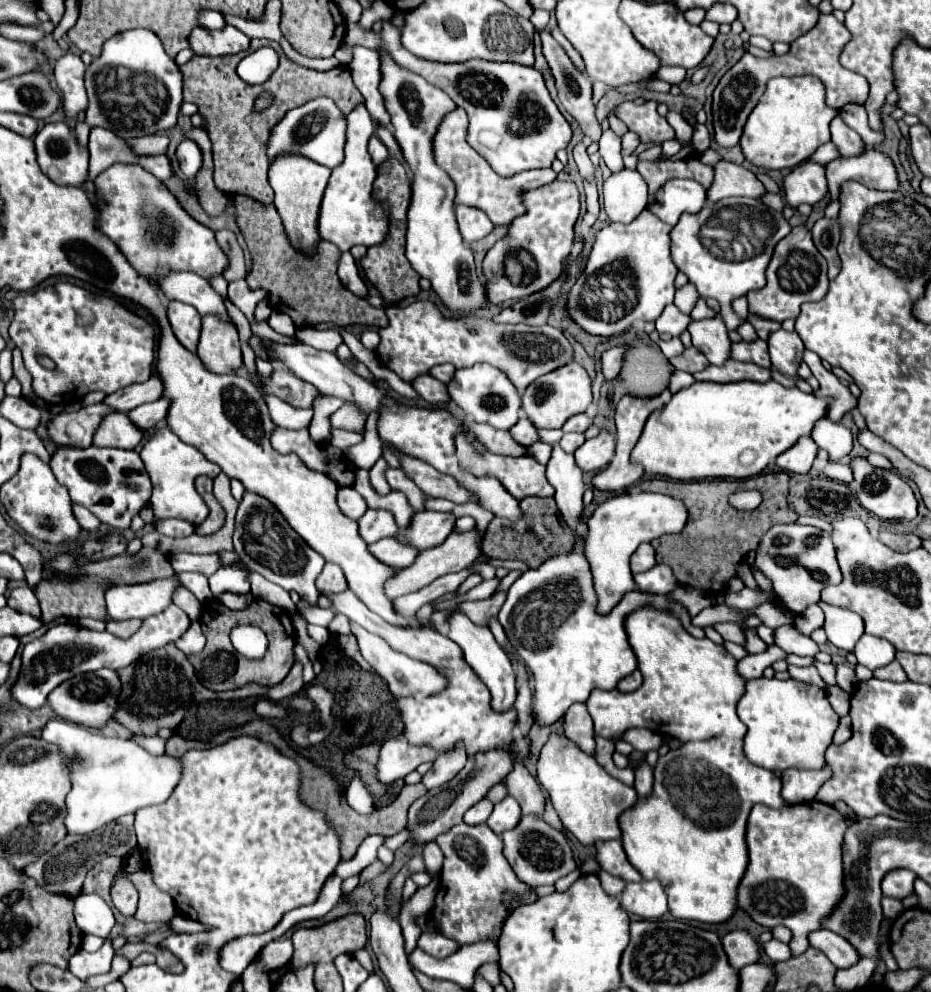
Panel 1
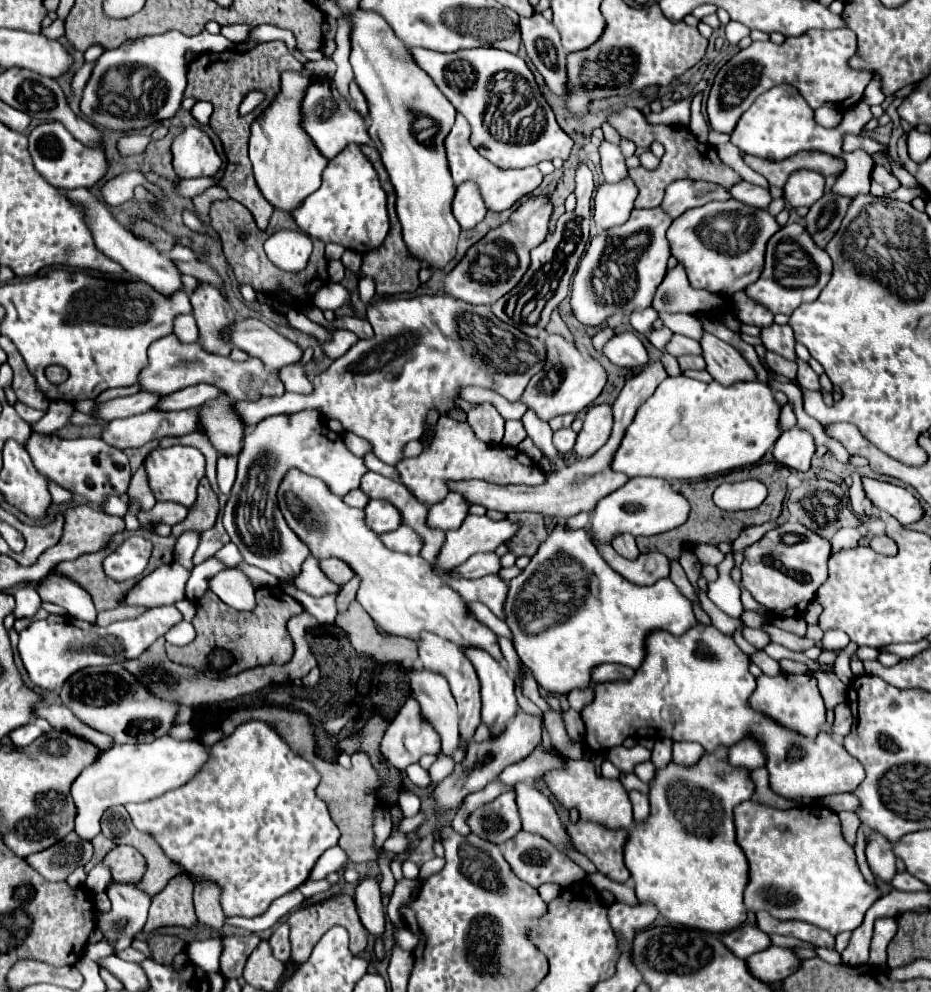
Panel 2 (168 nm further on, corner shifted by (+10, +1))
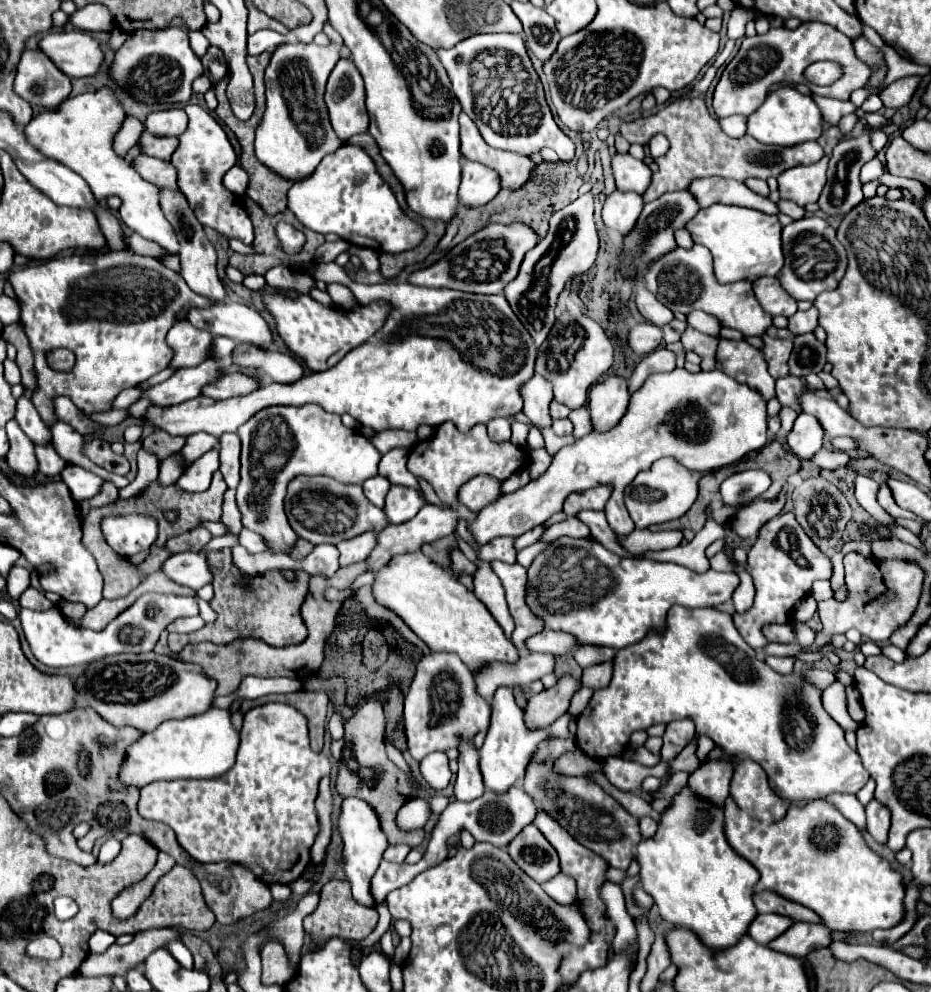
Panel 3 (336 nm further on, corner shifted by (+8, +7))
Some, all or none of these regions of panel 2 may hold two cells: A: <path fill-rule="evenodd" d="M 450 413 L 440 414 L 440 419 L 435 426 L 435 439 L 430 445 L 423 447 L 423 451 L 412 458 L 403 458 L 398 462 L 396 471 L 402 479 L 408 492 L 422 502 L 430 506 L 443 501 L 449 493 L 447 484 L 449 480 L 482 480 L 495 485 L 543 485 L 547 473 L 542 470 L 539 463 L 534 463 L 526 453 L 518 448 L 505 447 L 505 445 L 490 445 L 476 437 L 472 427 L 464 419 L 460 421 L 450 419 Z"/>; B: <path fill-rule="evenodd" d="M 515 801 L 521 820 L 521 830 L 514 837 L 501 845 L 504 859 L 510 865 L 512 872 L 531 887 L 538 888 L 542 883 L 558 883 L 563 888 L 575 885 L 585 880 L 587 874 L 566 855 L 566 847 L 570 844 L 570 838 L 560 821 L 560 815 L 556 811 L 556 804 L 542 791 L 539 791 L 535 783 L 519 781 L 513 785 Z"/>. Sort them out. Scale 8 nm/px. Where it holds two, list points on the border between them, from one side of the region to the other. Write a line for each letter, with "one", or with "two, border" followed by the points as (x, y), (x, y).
A: one
B: two, border (521, 829), (524, 828), (530, 832), (536, 832), (565, 852)

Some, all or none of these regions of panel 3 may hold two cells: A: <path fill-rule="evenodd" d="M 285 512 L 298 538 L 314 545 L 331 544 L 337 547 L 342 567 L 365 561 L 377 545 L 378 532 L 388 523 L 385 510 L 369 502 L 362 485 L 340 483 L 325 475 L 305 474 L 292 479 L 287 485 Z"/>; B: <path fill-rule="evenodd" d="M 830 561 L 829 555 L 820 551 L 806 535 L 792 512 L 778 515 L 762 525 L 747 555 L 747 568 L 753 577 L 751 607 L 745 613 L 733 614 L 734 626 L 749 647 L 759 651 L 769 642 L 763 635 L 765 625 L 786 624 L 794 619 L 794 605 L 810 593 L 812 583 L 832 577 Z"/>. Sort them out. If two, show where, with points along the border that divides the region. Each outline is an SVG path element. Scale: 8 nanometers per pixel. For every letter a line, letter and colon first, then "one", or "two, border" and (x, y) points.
A: two, border (377, 533), (373, 530), (365, 530), (354, 537), (341, 540), (335, 546)
B: one

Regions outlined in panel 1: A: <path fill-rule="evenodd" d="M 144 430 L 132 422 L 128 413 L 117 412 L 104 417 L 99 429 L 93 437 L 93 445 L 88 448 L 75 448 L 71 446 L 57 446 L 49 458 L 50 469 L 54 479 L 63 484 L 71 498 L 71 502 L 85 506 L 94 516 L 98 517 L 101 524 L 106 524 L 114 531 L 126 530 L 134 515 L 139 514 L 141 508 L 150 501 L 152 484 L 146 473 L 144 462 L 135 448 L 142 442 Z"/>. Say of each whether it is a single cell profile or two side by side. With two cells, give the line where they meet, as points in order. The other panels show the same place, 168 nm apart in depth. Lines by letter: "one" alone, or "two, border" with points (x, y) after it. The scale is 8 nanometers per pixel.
A: two, border (92, 445), (113, 447), (134, 450)

